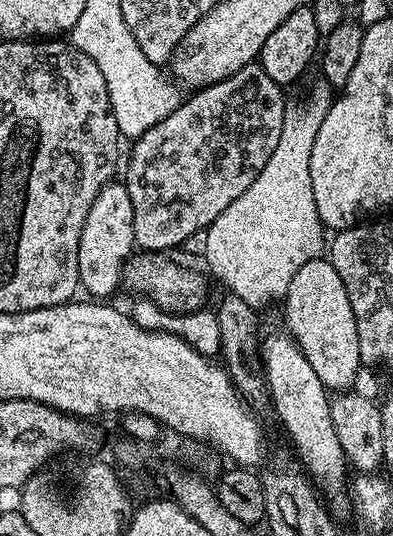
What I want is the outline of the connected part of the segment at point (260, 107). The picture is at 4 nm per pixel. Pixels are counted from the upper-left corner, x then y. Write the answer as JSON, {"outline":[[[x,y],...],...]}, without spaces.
{"outline":[[[255,63],[245,65],[240,71],[236,71],[236,75],[232,75],[228,79],[224,79],[215,85],[207,85],[199,88],[197,91],[185,98],[181,105],[176,107],[176,111],[172,111],[172,115],[168,115],[168,119],[160,119],[160,123],[156,123],[156,127],[152,127],[148,131],[144,131],[144,135],[140,135],[134,142],[134,150],[130,153],[130,162],[125,162],[124,173],[126,169],[126,177],[124,176],[124,184],[128,191],[128,199],[132,199],[132,219],[134,220],[134,243],[139,250],[149,251],[151,253],[161,253],[163,251],[174,251],[177,245],[185,243],[189,237],[194,237],[207,230],[211,223],[220,215],[218,209],[218,193],[239,193],[242,195],[244,191],[248,191],[252,181],[260,175],[264,169],[264,165],[272,156],[272,151],[276,149],[276,145],[280,140],[281,127],[284,124],[284,115],[288,98],[285,97],[283,86],[276,84],[272,79],[268,79],[268,75],[262,70],[261,64]]]}

